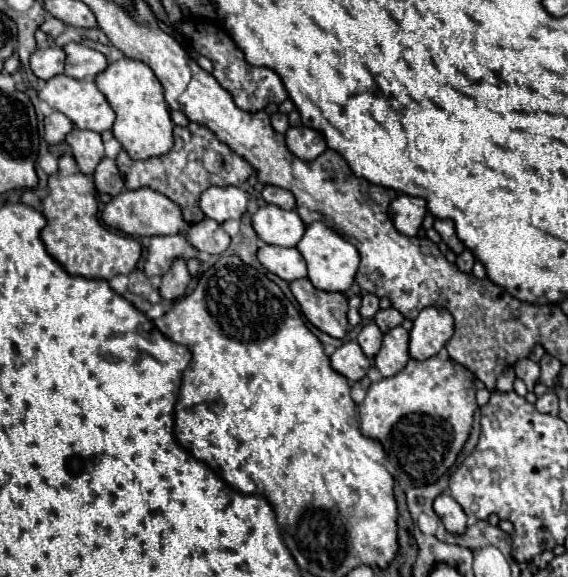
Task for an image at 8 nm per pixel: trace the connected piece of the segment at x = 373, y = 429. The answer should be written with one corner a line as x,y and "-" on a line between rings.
434,355
424,361
410,359
408,365
394,377
386,377
372,383
368,387
364,403
358,407
358,415
360,431
366,437
372,437
382,443
388,461
394,467
396,481
402,487
422,487
436,483
456,463
462,447
470,437
476,409
476,375
452,359
444,361
438,355

